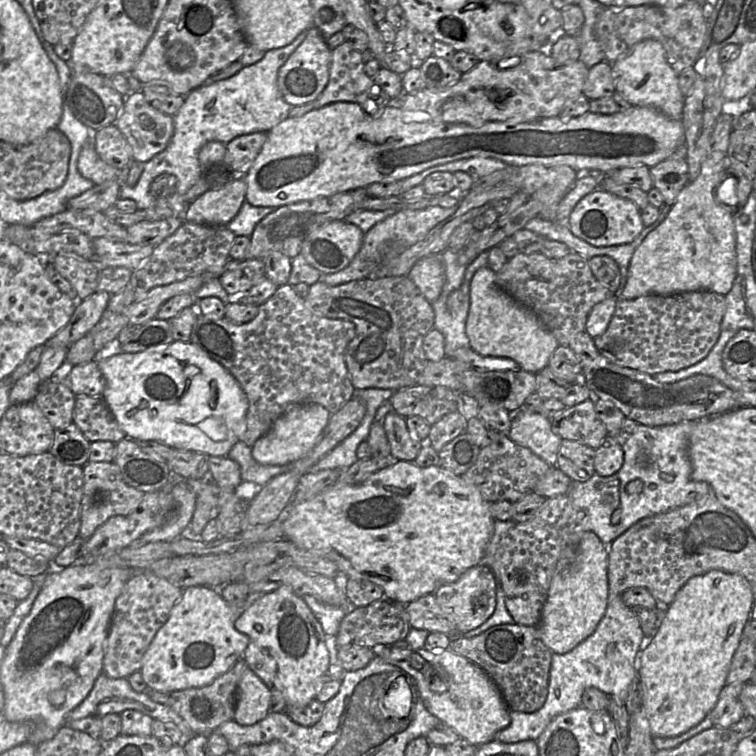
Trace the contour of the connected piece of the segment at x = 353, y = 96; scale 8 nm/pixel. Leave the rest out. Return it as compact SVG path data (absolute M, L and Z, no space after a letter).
M346 41L331 50L331 66L329 73L329 81L320 96L307 104L294 106L289 112L289 117L302 116L312 110L320 109L336 102L353 102L360 104L364 111L370 115L377 115L380 109L394 105L394 101L390 98L373 78L369 77L364 70L365 62L363 61L362 52L351 47Z

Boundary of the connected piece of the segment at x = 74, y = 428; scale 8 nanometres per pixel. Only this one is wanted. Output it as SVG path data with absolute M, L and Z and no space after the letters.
M71 422L64 428L54 430L49 452L63 464L82 467L89 461L90 442L78 426Z

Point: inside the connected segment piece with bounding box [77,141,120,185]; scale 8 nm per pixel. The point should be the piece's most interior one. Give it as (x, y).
(90, 165)

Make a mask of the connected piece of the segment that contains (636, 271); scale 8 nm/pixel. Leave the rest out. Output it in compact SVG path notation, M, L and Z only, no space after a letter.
M715 153L703 161L699 176L681 190L666 219L647 235L633 254L628 280L618 299L701 290L726 296L731 291L737 272L733 207L718 200L718 189L721 195L721 184L729 168L727 154Z

